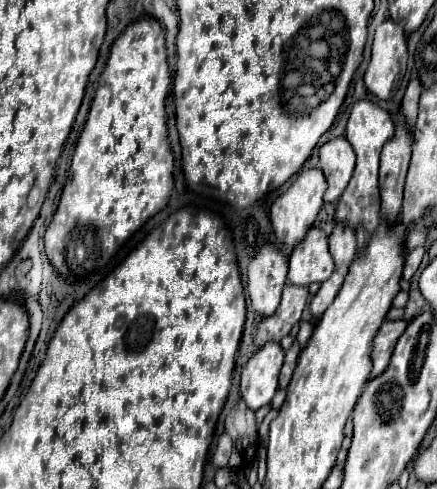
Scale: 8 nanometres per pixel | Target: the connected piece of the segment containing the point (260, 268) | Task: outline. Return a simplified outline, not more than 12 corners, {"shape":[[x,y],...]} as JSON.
{"shape":[[272,245],[248,267],[258,319],[276,311],[288,261]]}

